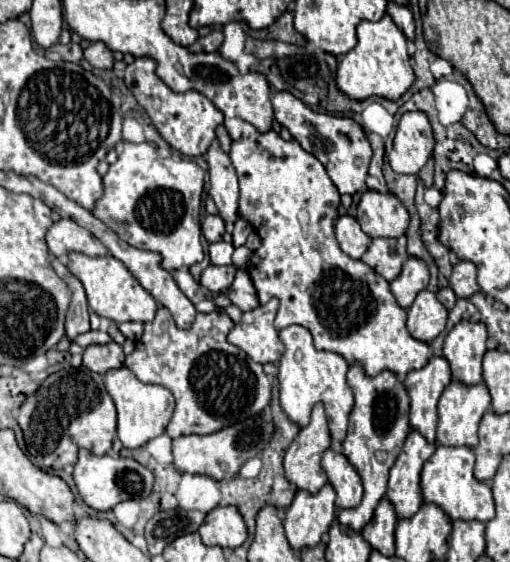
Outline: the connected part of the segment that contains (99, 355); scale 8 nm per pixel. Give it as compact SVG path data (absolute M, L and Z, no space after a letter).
M116 342L102 346L88 346L84 352L84 366L98 374L106 374L108 370L122 368L124 366L122 346L118 346Z

